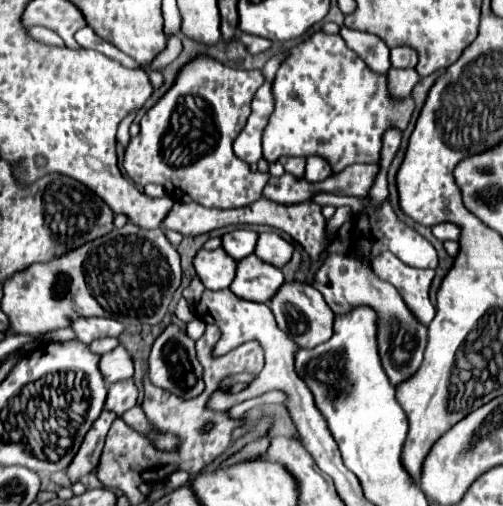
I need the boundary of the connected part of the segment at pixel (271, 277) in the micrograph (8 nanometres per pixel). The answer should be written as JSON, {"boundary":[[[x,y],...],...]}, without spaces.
{"boundary":[[[251,254],[239,260],[237,278],[233,280],[231,292],[245,300],[267,304],[273,298],[273,294],[277,294],[283,282],[285,276],[279,268]]]}

